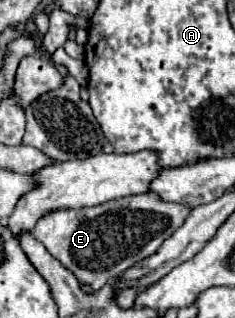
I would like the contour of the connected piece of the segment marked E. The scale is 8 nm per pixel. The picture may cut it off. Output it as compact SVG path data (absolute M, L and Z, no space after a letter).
M148 191L144 195L112 199L96 207L48 211L40 217L32 235L50 255L68 267L78 281L102 289L112 277L156 253L160 245L182 227L190 211L192 209L182 203L164 201L158 193Z

